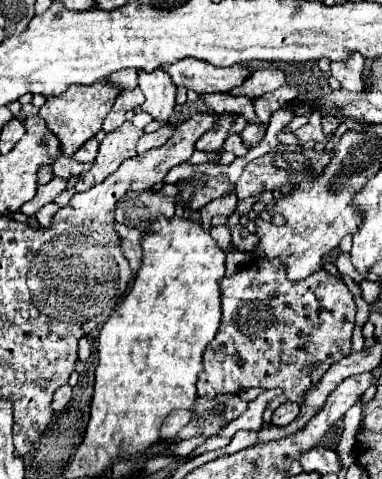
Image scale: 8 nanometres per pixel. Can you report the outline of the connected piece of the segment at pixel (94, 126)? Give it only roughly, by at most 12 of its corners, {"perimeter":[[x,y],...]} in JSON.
{"perimeter":[[109,80],[47,96],[39,114],[65,156],[93,138],[121,94]]}

